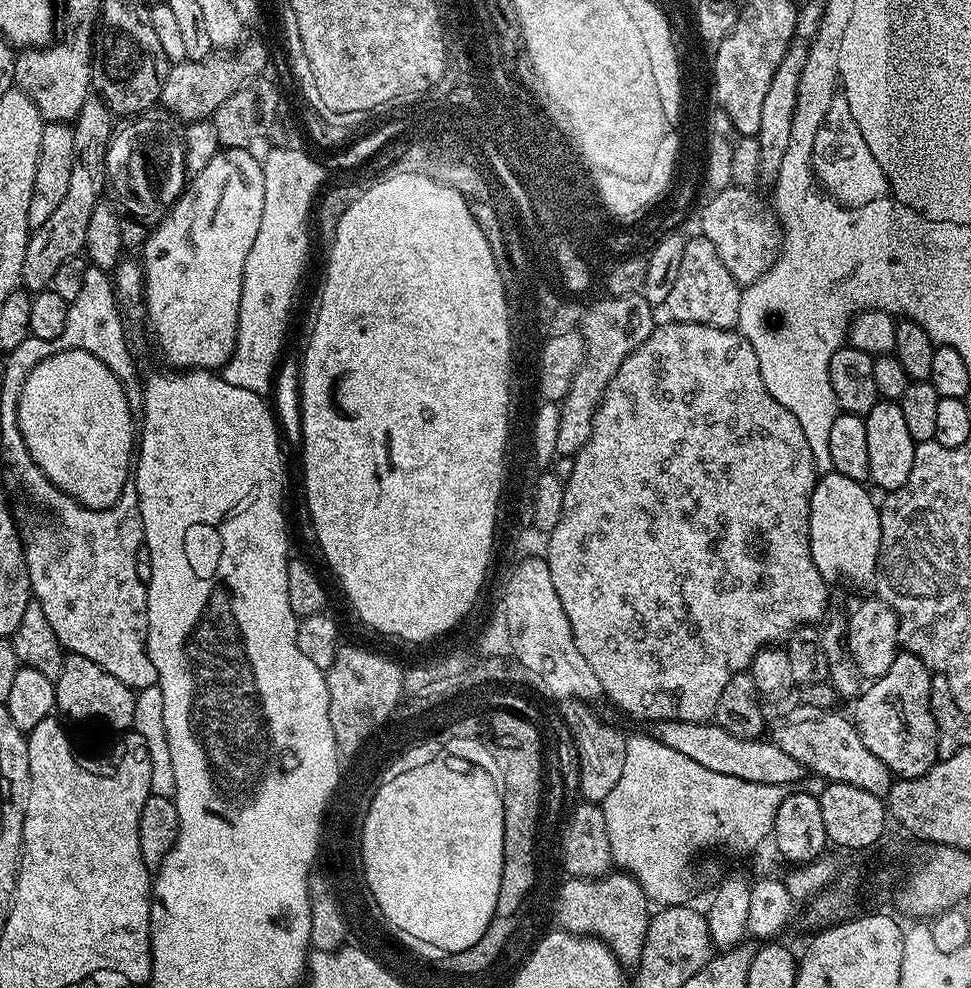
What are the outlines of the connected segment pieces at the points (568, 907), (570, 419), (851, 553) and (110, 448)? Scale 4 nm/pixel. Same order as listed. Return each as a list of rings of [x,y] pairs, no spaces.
[[[609,871],[606,876],[596,876],[593,880],[572,879],[564,882],[564,890],[559,893],[559,901],[554,905],[556,920],[561,929],[576,936],[593,936],[604,941],[605,946],[616,955],[616,960],[625,969],[635,969],[642,958],[642,946],[646,942],[646,930],[650,919],[650,901],[642,886],[627,872]]]
[[[641,294],[624,297],[623,300],[616,299],[615,303],[600,304],[588,316],[587,337],[588,344],[591,345],[591,360],[577,376],[576,384],[569,387],[568,393],[560,401],[557,453],[561,457],[575,457],[580,447],[590,438],[592,420],[608,383],[614,378],[622,362],[626,362],[631,352],[638,350],[638,346],[642,346],[642,342],[646,342],[658,326],[658,319],[652,312],[655,312],[654,305],[646,302]]]
[[[825,472],[817,479],[814,486],[814,494],[810,498],[810,554],[814,558],[814,566],[818,566],[818,574],[822,574],[822,578],[830,586],[836,584],[840,588],[853,588],[856,592],[864,592],[860,594],[868,594],[876,587],[876,564],[880,560],[880,510],[877,501],[872,501],[870,493],[864,489],[865,485],[861,481],[854,478],[846,478],[846,474],[838,474],[837,472]]]
[[[71,348],[40,360],[19,396],[18,422],[27,452],[57,489],[85,508],[112,508],[132,472],[136,426],[124,387],[101,359]]]

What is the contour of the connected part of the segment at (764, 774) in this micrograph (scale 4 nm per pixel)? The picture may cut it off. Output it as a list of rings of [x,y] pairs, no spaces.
[[[657,720],[651,725],[650,735],[660,740],[664,746],[670,746],[670,750],[678,750],[678,754],[686,754],[686,758],[694,758],[698,766],[706,766],[706,770],[714,770],[714,774],[730,774],[730,778],[742,778],[746,782],[758,782],[762,786],[782,786],[788,784],[796,786],[806,769],[786,750],[782,750],[777,744],[768,738],[747,740],[738,738],[715,722],[682,722],[681,720]]]

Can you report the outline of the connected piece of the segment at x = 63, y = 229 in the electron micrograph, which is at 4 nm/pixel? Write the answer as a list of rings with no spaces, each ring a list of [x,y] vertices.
[[[89,98],[76,115],[72,133],[74,134],[74,170],[70,174],[70,187],[62,197],[62,203],[54,209],[54,214],[42,222],[42,226],[29,235],[26,246],[26,262],[22,284],[29,293],[45,291],[51,285],[54,273],[62,262],[81,255],[85,251],[86,230],[94,208],[102,202],[108,183],[106,154],[114,135],[112,128],[114,114],[99,98]]]

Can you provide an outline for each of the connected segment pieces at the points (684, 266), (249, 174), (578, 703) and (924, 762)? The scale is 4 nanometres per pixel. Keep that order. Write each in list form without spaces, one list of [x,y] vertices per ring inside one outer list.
[[[696,234],[693,240],[688,238],[684,241],[678,279],[670,289],[670,298],[666,298],[662,308],[669,312],[672,320],[678,322],[735,329],[738,325],[741,291],[742,286],[734,278],[734,274],[730,274],[722,258],[718,258],[714,242],[710,242],[703,234]]]
[[[225,148],[217,152],[202,174],[191,177],[175,204],[168,209],[164,219],[149,231],[148,239],[142,245],[142,309],[148,315],[152,336],[168,363],[165,365],[173,369],[220,370],[234,354],[246,254],[250,254],[250,246],[254,246],[254,238],[258,238],[258,226],[262,226],[262,206],[266,202],[264,166],[252,154],[247,148]]]
[[[582,700],[567,701],[568,713],[564,716],[564,728],[576,747],[576,764],[580,767],[580,792],[589,804],[603,805],[606,794],[614,790],[618,778],[622,775],[622,766],[626,763],[626,742],[628,736],[625,733],[615,732],[607,728],[600,721],[600,716],[595,712],[591,703]]]
[[[897,651],[894,663],[886,674],[871,681],[856,704],[854,723],[862,743],[874,758],[878,758],[892,772],[893,777],[909,780],[925,776],[937,763],[936,727],[930,710],[930,682],[933,673],[917,656]]]

